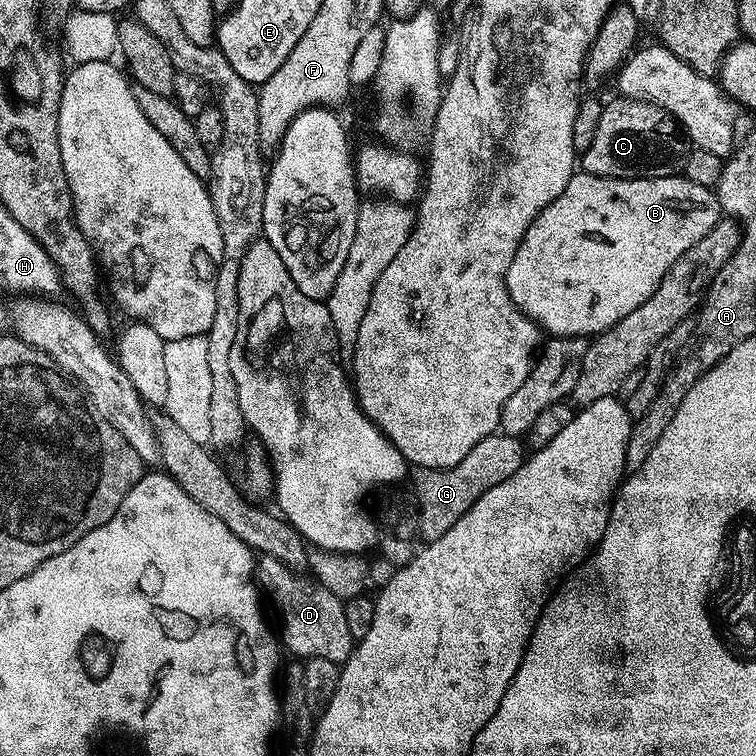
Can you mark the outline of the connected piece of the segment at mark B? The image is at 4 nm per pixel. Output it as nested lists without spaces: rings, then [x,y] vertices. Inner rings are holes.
[[[583,166],[573,167],[572,174],[566,178],[562,194],[558,194],[558,198],[554,198],[554,202],[550,202],[550,206],[541,210],[526,230],[520,243],[520,249],[514,254],[508,267],[508,273],[504,276],[514,306],[518,306],[518,310],[522,310],[522,314],[526,314],[535,324],[540,325],[549,337],[583,336],[591,338],[605,332],[607,328],[614,326],[614,322],[626,318],[626,314],[634,314],[634,310],[638,310],[638,306],[642,306],[642,302],[646,302],[646,298],[650,298],[650,294],[654,294],[654,290],[660,285],[662,278],[670,270],[674,261],[682,254],[686,254],[686,250],[690,250],[690,246],[694,246],[694,242],[698,242],[698,238],[702,238],[702,234],[706,234],[720,221],[722,211],[713,188],[713,181],[702,180],[687,170],[663,172],[662,174],[615,176],[595,172]]]

